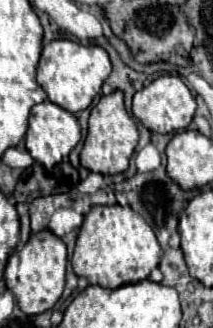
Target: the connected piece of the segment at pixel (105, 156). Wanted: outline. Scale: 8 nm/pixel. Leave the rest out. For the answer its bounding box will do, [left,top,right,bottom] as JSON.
[81,91,139,175]

